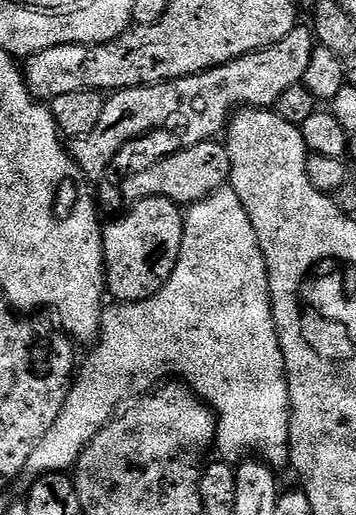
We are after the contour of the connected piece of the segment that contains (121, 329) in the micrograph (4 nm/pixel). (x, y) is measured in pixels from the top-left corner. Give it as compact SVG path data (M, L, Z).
M225 187L214 191L206 200L199 201L196 205L187 206L184 213L184 238L182 239L182 251L178 255L178 263L166 279L164 286L156 292L154 296L145 301L126 301L123 303L105 304L100 315L100 335L96 338L92 349L88 353L88 358L79 362L72 378L72 386L66 395L66 403L54 419L54 427L46 431L43 439L38 439L38 447L34 447L34 452L30 454L30 459L26 459L26 467L20 472L20 481L31 483L37 481L39 477L44 477L47 473L67 474L75 470L76 461L80 458L80 453L88 446L90 439L98 435L98 431L107 421L116 416L118 410L125 403L133 399L143 397L146 393L151 393L153 389L165 384L169 379L179 379L187 385L205 405L214 414L216 418L216 440L214 449L219 460L229 463L240 463L245 459L259 459L266 465L272 466L273 470L280 471L280 468L289 464L288 459L288 440L290 431L288 430L288 421L292 418L292 404L288 398L288 376L284 370L284 360L282 359L282 347L278 343L276 334L276 324L272 318L272 300L270 299L270 287L268 286L268 268L266 259L258 247L258 235L254 235L254 227L246 215L246 207L242 207L242 199L231 187Z

